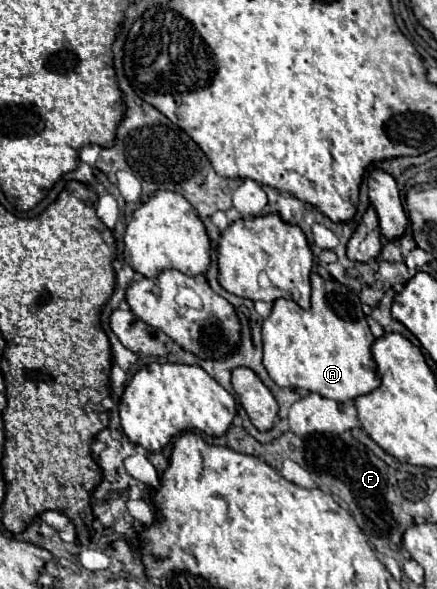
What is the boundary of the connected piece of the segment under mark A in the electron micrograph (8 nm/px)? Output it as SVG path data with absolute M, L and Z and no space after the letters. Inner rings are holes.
M312 273L312 307L304 311L294 301L278 299L274 301L270 317L262 327L264 341L264 367L276 385L296 389L296 391L312 391L322 397L328 397L336 403L354 401L360 395L368 395L380 387L378 367L372 359L372 343L374 335L370 333L368 319L362 313L362 301L354 291L340 285L338 281L328 281L316 273Z

